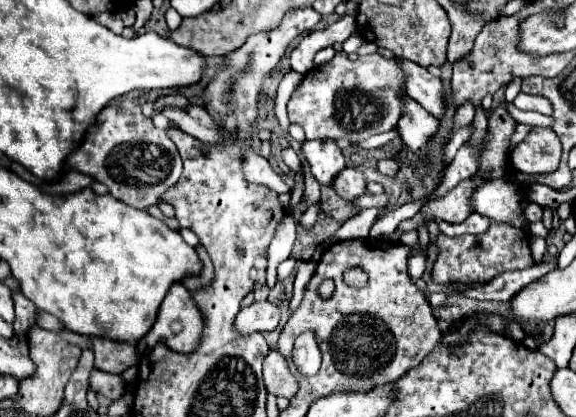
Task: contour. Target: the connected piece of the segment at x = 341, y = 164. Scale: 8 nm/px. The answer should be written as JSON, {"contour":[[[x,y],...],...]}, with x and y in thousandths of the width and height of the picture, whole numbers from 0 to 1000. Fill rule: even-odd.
{"contour":[[[580,333],[531,338],[524,348],[524,367],[556,444],[573,444],[576,429],[601,400],[597,372]]]}

